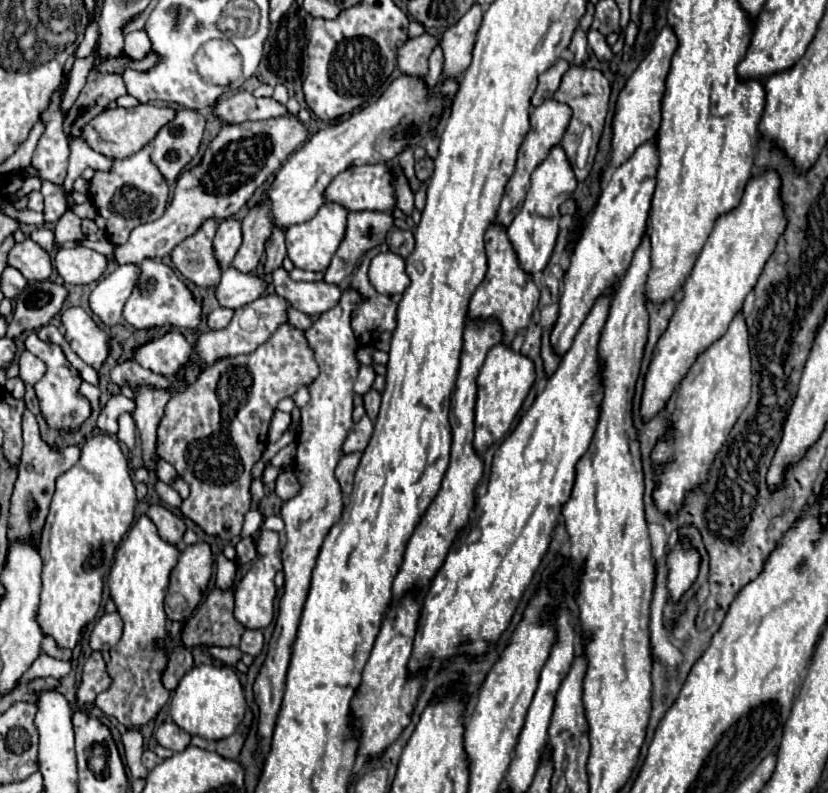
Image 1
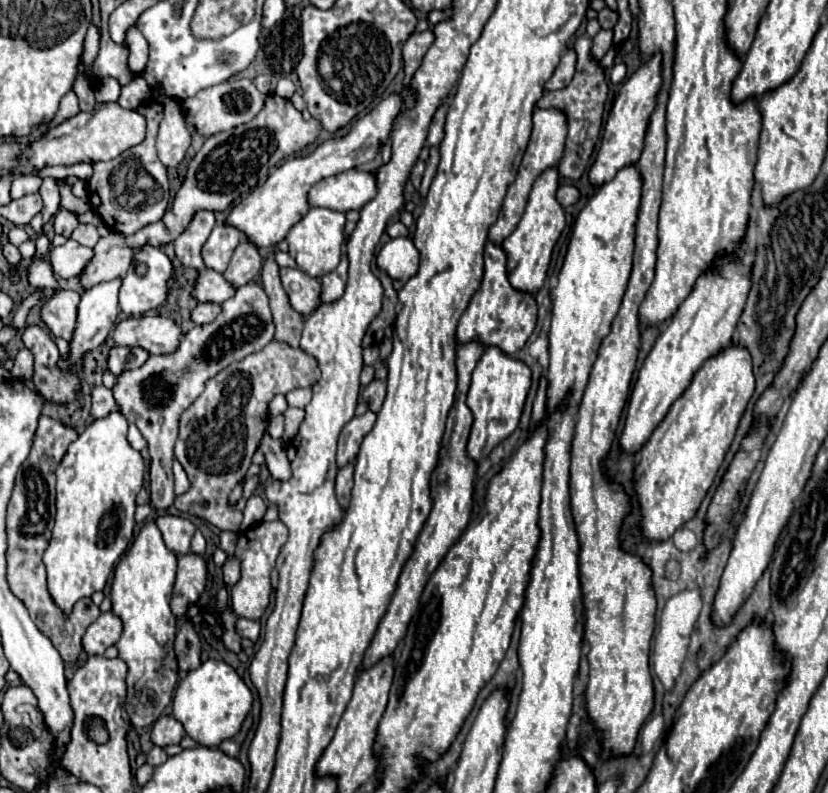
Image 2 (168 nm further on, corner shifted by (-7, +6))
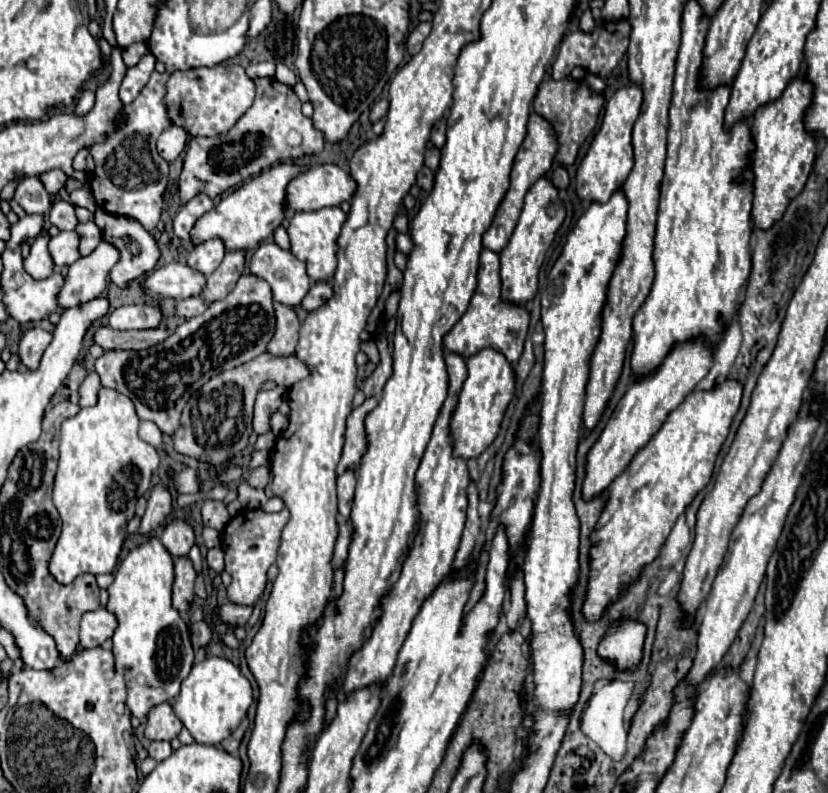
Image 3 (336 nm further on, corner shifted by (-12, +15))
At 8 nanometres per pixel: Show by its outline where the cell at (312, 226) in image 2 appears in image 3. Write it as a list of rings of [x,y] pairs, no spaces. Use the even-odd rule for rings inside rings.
[[[324,207],[318,211],[300,211],[294,213],[288,225],[288,235],[290,235],[290,251],[298,257],[304,259],[308,277],[312,281],[328,281],[334,277],[336,271],[336,239],[340,235],[342,223],[346,221],[346,213],[340,207]]]

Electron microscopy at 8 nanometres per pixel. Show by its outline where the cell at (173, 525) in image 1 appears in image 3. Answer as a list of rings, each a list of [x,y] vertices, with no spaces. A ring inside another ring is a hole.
[[[172,521],[166,525],[160,541],[172,557],[184,557],[194,545],[194,533],[186,521]]]

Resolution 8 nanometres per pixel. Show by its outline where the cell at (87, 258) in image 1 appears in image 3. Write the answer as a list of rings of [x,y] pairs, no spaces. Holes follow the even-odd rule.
[[[60,231],[56,237],[50,237],[48,251],[54,265],[72,265],[78,259],[78,233]]]

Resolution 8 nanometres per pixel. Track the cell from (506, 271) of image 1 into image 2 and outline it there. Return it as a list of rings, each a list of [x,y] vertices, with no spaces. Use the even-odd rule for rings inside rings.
[[[487,242],[485,246],[485,276],[481,288],[473,294],[467,310],[463,312],[457,326],[457,342],[479,340],[487,346],[499,346],[505,354],[521,350],[531,336],[537,322],[537,300],[529,292],[515,290],[507,274],[507,254],[501,246]]]

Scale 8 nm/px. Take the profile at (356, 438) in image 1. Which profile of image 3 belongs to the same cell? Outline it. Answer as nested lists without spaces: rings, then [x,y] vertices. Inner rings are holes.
[[[376,397],[366,399],[360,407],[352,409],[352,413],[346,419],[346,443],[342,449],[342,459],[338,463],[336,473],[342,475],[346,469],[356,471],[364,453],[366,453],[366,429],[364,429],[364,417],[378,405]]]

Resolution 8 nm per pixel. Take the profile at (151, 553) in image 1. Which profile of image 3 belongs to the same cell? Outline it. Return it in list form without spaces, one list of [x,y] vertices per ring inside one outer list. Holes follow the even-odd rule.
[[[152,537],[120,561],[114,583],[108,587],[110,599],[106,609],[118,621],[112,637],[114,665],[126,681],[126,707],[136,719],[144,719],[154,705],[174,699],[180,691],[182,679],[194,665],[194,649],[190,643],[188,625],[182,621],[170,601],[172,583],[172,555],[156,537]]]

